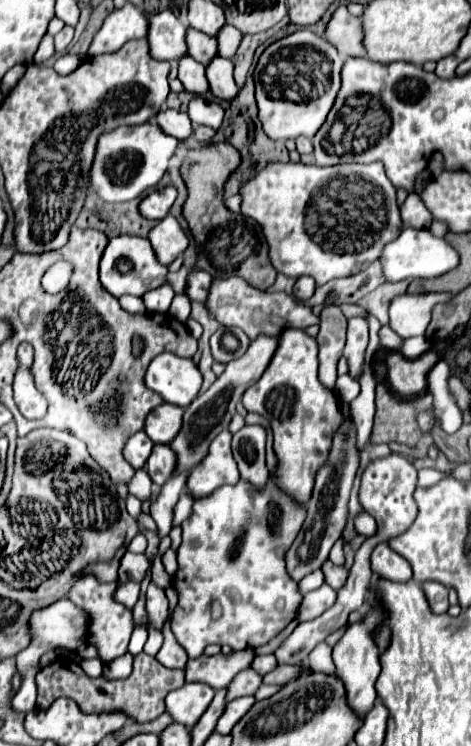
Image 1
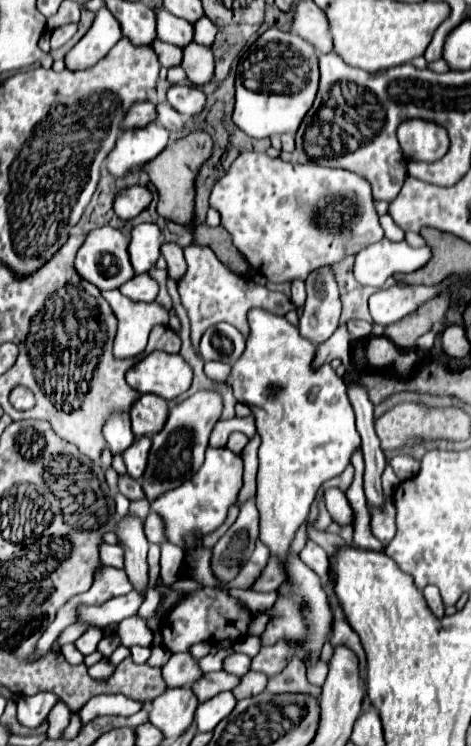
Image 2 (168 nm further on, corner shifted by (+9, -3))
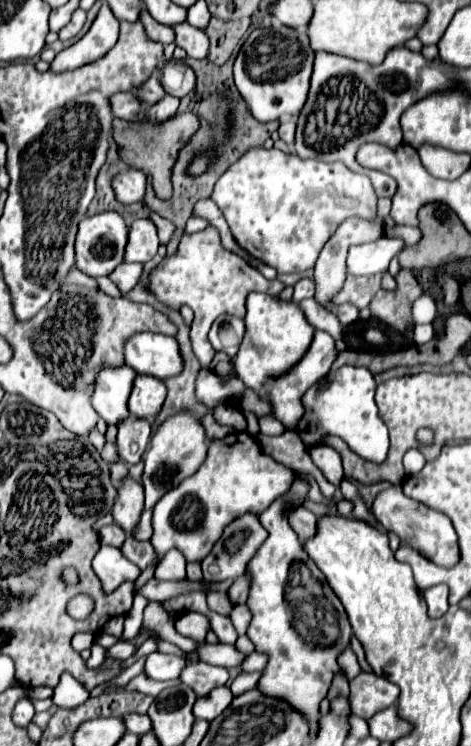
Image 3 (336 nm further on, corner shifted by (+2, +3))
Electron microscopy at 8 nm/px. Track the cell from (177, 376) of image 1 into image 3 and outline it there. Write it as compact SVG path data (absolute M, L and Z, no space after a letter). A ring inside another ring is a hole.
M140 332L124 342L124 360L138 374L148 374L160 380L180 374L182 356L178 342L172 336Z

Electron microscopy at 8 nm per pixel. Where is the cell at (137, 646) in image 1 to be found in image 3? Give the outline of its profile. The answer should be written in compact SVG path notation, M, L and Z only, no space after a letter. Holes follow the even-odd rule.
M92 646L92 656L86 660L86 666L88 666L88 668L98 668L98 666L104 662L104 658L106 658L104 652L106 652L106 650L104 650L102 646Z

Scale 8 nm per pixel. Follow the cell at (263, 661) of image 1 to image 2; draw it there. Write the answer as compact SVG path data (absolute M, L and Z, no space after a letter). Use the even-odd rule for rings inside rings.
M231 654L227 660L225 660L225 670L231 672L231 674L237 674L237 676L245 676L249 672L249 666L251 666L251 658L245 656L245 654Z

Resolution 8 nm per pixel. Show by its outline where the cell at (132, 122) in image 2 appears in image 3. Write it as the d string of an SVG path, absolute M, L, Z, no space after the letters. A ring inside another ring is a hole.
M132 92L112 94L112 116L122 120L144 120L140 100Z

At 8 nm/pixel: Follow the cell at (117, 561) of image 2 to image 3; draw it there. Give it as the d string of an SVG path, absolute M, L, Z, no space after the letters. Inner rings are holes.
M112 522L112 524L100 528L100 542L102 542L102 544L120 548L124 540L126 540L126 532L124 532L116 522Z

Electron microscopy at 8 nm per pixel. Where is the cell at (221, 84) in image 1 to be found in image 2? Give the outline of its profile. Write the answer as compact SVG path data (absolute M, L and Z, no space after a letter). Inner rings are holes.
M191 42L183 50L183 62L181 68L185 70L189 82L193 86L205 86L213 80L213 52L201 44Z

